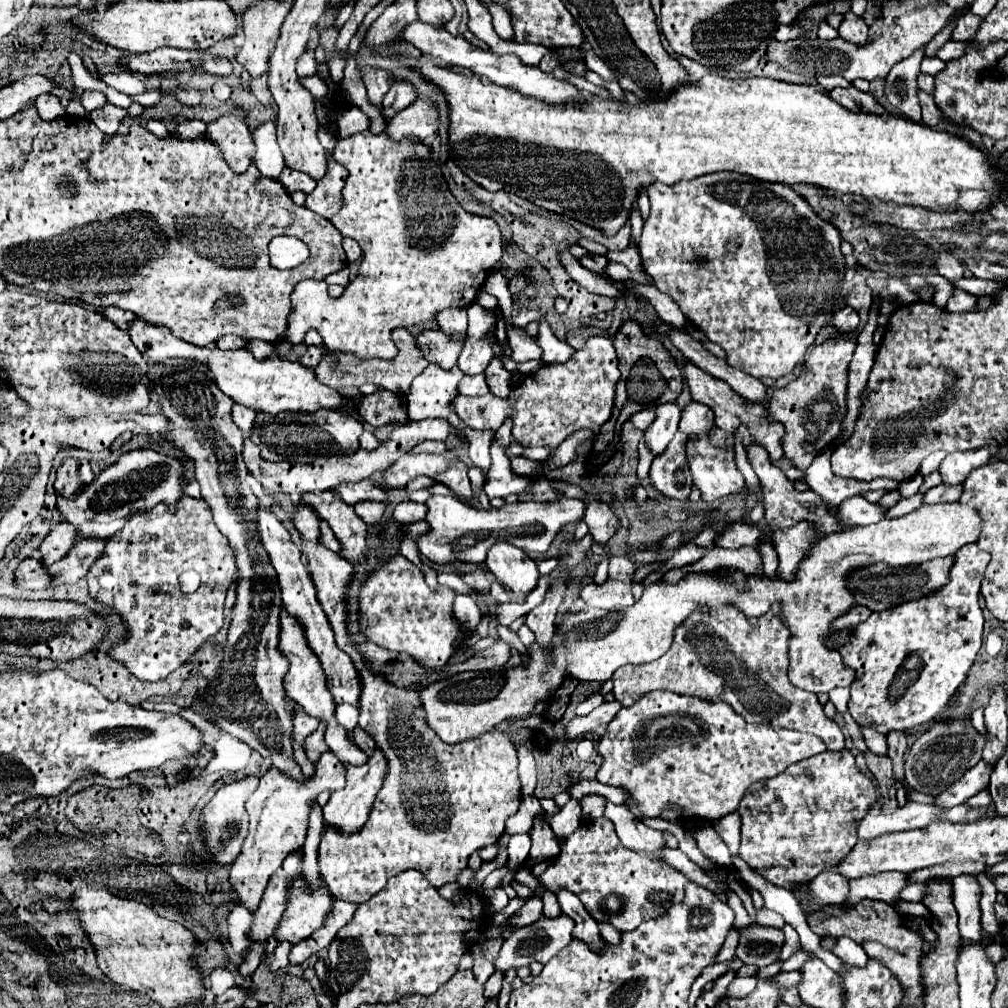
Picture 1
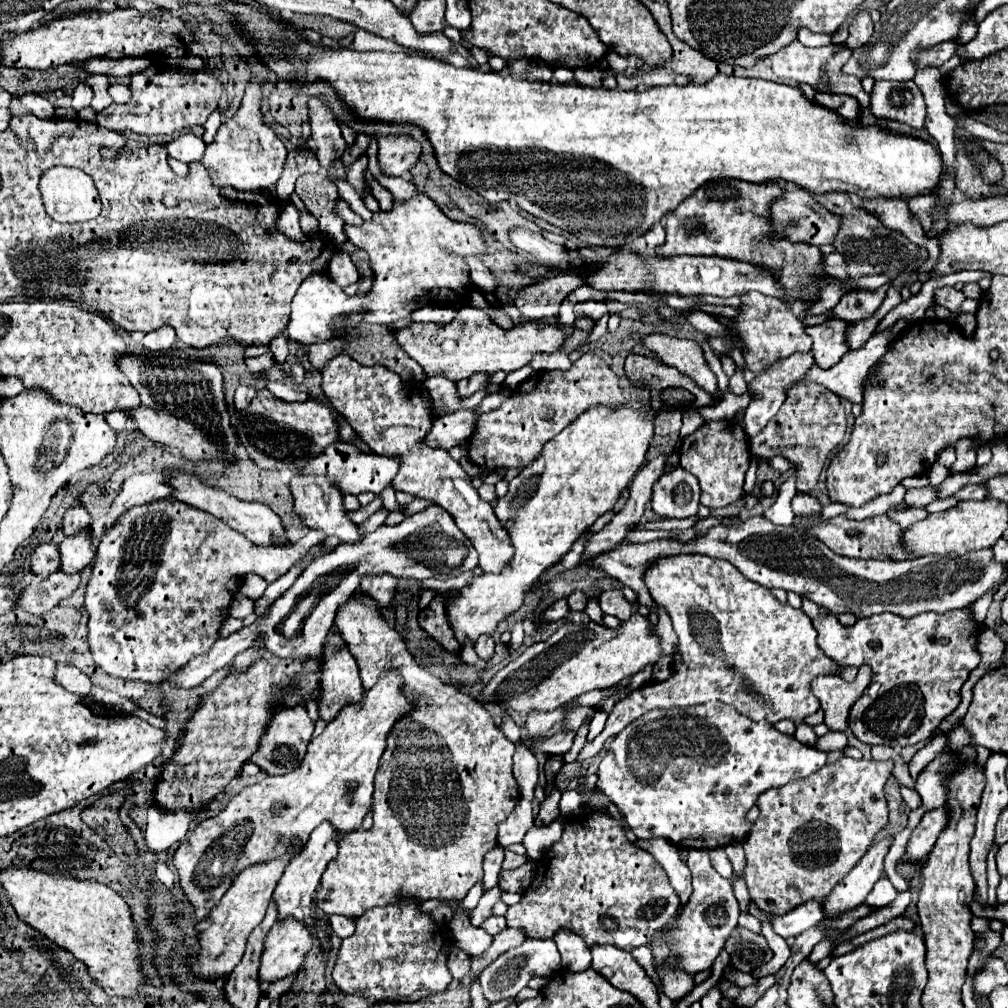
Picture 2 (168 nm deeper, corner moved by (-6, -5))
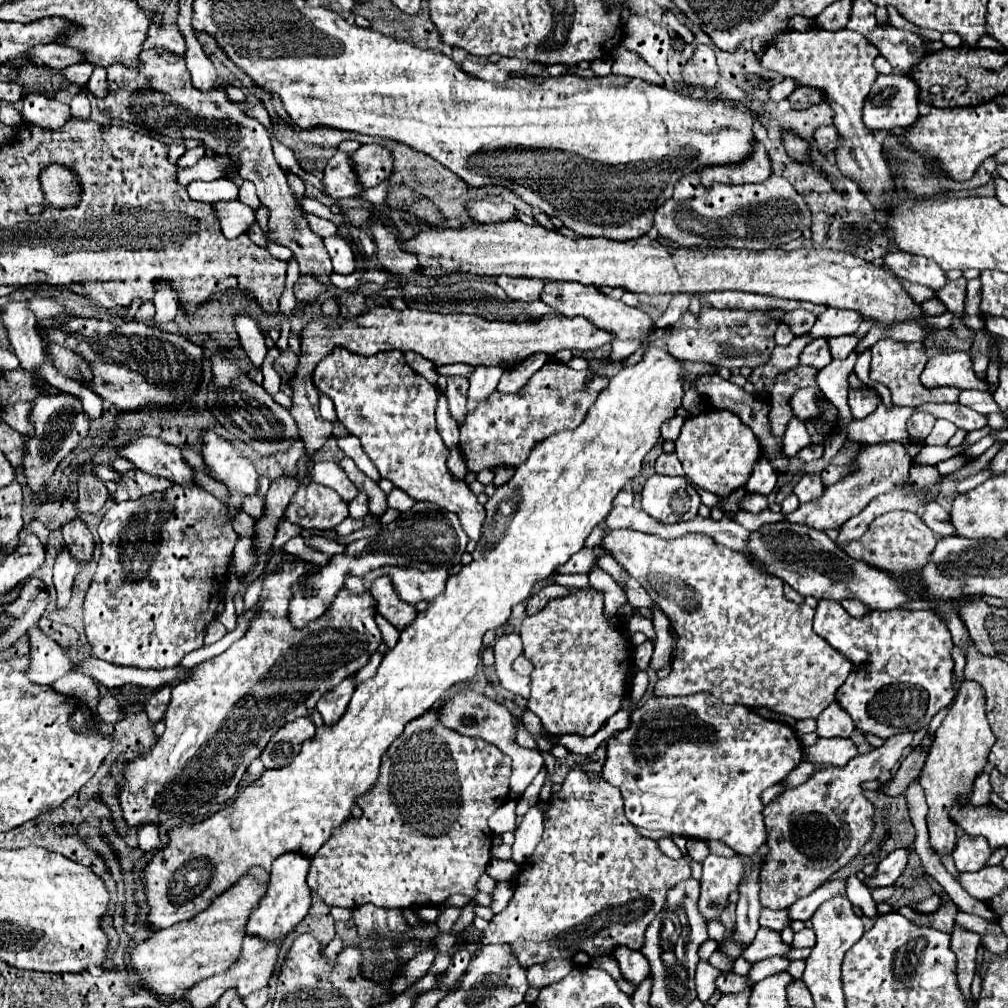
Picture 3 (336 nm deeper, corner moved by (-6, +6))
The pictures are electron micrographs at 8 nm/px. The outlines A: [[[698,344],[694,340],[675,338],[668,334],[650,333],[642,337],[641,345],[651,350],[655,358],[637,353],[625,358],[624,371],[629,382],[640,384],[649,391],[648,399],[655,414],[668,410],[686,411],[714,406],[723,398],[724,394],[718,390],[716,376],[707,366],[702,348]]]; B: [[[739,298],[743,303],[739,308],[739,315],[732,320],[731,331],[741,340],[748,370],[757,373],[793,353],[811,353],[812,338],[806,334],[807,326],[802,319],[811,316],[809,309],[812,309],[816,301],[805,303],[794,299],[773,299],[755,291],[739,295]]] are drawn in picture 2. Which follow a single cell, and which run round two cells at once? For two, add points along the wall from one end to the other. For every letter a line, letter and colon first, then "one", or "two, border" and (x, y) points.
A: two, border (655, 358), (663, 364), (674, 367), (687, 375), (703, 389), (711, 392), (719, 391)
B: one

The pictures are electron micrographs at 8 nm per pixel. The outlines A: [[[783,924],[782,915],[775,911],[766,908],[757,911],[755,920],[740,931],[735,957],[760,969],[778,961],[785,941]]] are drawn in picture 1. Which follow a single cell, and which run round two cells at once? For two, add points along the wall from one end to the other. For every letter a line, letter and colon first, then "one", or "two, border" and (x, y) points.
A: two, border (754, 921), (767, 926), (781, 927)

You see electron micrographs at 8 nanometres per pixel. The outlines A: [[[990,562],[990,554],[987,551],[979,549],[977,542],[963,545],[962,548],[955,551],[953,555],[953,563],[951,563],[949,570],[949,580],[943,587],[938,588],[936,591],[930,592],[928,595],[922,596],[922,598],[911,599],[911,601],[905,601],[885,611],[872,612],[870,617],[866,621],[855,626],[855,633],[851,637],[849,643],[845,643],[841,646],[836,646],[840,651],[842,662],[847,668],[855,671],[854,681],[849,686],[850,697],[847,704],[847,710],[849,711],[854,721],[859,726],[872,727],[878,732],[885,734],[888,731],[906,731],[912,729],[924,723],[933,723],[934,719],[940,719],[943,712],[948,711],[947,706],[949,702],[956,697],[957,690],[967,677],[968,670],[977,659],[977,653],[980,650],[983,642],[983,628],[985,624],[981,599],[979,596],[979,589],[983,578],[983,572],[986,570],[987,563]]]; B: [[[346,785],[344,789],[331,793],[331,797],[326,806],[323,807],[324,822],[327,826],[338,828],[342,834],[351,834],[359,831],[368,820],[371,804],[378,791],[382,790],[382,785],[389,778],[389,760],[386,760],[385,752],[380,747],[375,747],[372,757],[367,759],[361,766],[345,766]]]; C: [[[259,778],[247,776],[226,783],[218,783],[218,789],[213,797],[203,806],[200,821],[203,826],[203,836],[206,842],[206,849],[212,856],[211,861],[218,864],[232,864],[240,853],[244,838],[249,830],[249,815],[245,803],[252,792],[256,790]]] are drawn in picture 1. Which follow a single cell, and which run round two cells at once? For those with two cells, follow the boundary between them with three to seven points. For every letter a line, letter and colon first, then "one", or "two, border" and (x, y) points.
A: one
B: one
C: one

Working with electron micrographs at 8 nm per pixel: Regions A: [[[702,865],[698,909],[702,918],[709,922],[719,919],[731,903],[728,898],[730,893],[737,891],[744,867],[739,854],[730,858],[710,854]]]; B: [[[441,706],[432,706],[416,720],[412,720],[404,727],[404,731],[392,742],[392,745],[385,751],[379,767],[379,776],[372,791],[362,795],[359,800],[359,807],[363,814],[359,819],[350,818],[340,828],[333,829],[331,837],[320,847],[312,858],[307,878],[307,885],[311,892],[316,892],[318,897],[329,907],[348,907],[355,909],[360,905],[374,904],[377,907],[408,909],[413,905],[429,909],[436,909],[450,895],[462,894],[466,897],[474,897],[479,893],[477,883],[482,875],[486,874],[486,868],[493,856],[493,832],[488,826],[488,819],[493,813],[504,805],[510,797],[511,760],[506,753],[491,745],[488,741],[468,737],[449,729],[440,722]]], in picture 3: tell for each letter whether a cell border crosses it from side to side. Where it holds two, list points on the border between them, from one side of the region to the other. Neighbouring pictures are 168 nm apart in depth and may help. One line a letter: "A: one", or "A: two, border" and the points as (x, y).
A: one
B: one

